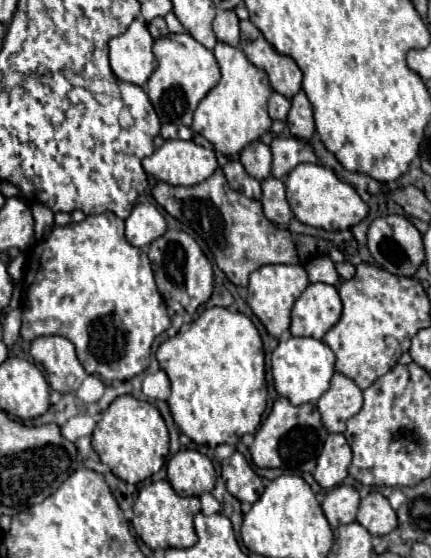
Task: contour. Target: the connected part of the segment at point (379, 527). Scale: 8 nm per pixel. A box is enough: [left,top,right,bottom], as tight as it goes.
[358,491,398,535]

